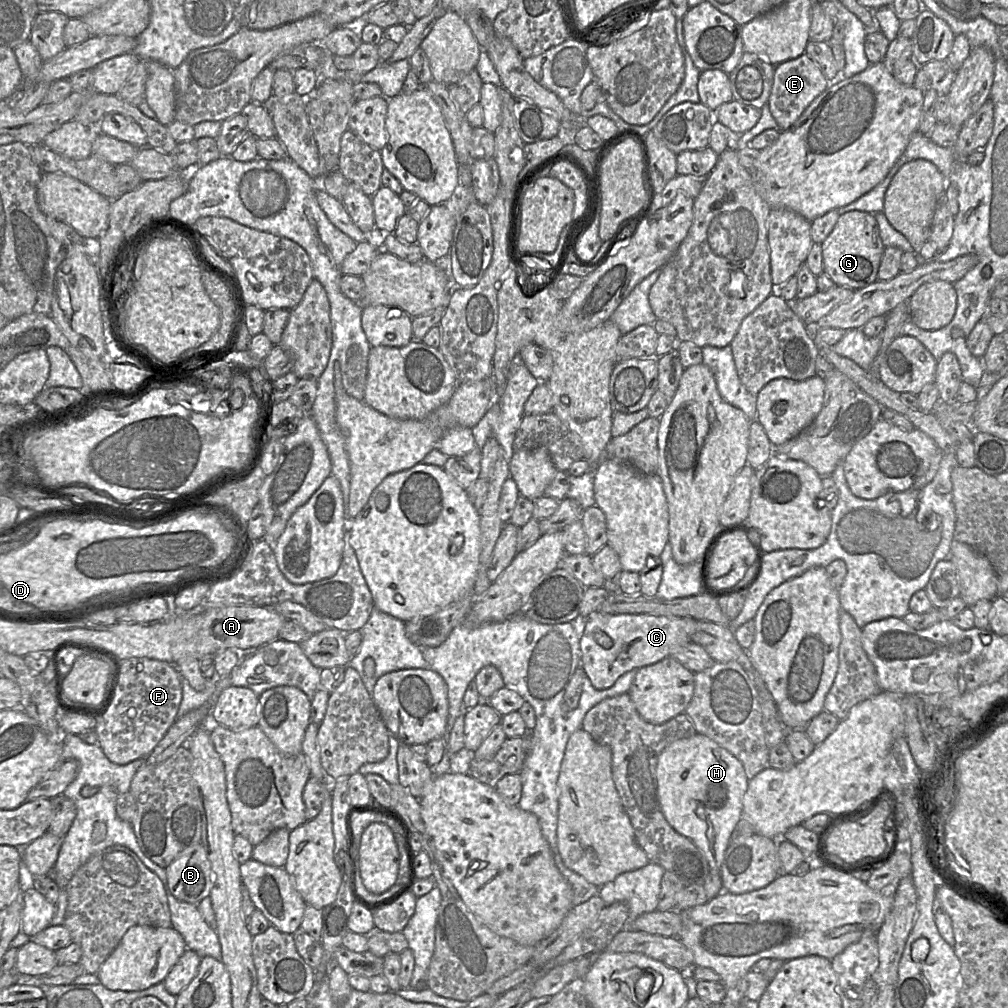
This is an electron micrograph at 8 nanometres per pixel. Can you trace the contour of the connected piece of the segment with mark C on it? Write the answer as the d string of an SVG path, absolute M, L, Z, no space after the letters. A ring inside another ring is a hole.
M596 611L580 624L580 650L581 666L597 690L606 690L612 687L615 682L625 673L635 669L638 670L648 665L671 657L681 647L691 641L691 635L696 630L696 619L691 617L667 617L653 616L648 614L606 614ZM602 631L608 635L613 644L609 649L604 649L594 639L594 633Z

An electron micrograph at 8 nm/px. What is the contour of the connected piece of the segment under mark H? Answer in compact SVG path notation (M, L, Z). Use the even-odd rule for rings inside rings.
M697 733L674 741L662 751L656 776L667 822L704 853L710 871L720 872L731 834L743 816L743 798L749 782L743 764L714 740Z

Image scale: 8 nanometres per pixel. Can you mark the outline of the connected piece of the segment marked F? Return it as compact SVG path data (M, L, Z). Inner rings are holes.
M146 657L119 660L115 693L107 711L97 718L98 745L113 763L146 759L177 719L182 699L181 676L175 665Z

